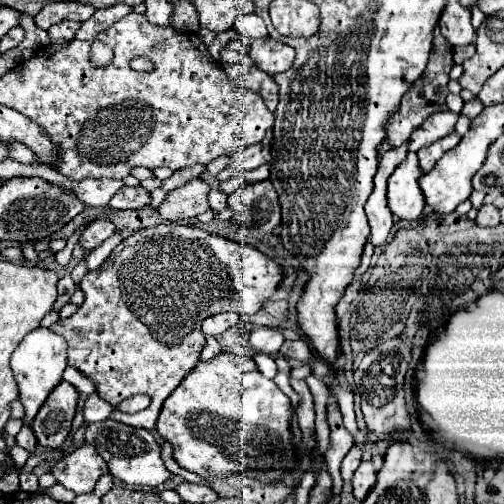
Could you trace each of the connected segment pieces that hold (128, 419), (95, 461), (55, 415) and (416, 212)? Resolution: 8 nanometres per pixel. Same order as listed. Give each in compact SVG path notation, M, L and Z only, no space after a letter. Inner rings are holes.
M155 225L139 229L123 239L101 267L89 271L81 279L79 289L85 295L83 305L71 317L51 325L51 331L67 341L69 365L93 379L97 395L113 407L111 419L153 431L163 401L199 361L199 353L205 347L205 335L201 331L203 319L223 311L245 311L245 315L253 315L273 295L281 281L281 265L247 243L211 235L189 225ZM137 393L149 393L151 407L133 415L121 413L117 409L119 403Z
M81 445L77 451L63 457L51 471L61 485L75 491L77 495L89 493L97 479L109 473L105 459L97 453L93 445Z
M67 381L59 383L57 389L53 389L31 423L39 445L49 449L59 449L63 445L71 431L71 421L77 411L77 399L77 389Z
M407 153L407 159L389 177L389 209L395 217L415 221L425 209L425 197L419 187L419 177L423 175L417 153Z

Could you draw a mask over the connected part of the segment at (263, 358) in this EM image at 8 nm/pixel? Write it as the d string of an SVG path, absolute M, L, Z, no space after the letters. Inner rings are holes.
M255 355L255 361L257 361L257 365L259 365L259 371L267 377L267 379L273 379L275 375L277 375L277 365L275 365L275 361L269 357L269 355Z

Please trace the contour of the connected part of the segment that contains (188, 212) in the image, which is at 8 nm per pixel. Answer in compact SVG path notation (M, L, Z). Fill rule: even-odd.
M191 179L183 187L169 191L157 211L167 221L189 221L211 209L207 203L209 191L211 187L203 179Z

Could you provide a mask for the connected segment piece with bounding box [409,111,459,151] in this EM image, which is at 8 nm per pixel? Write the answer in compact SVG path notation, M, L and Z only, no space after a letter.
M439 111L433 113L413 135L409 141L409 151L419 151L421 147L427 147L431 143L435 143L437 139L453 133L455 123L457 123L459 115L453 111Z

